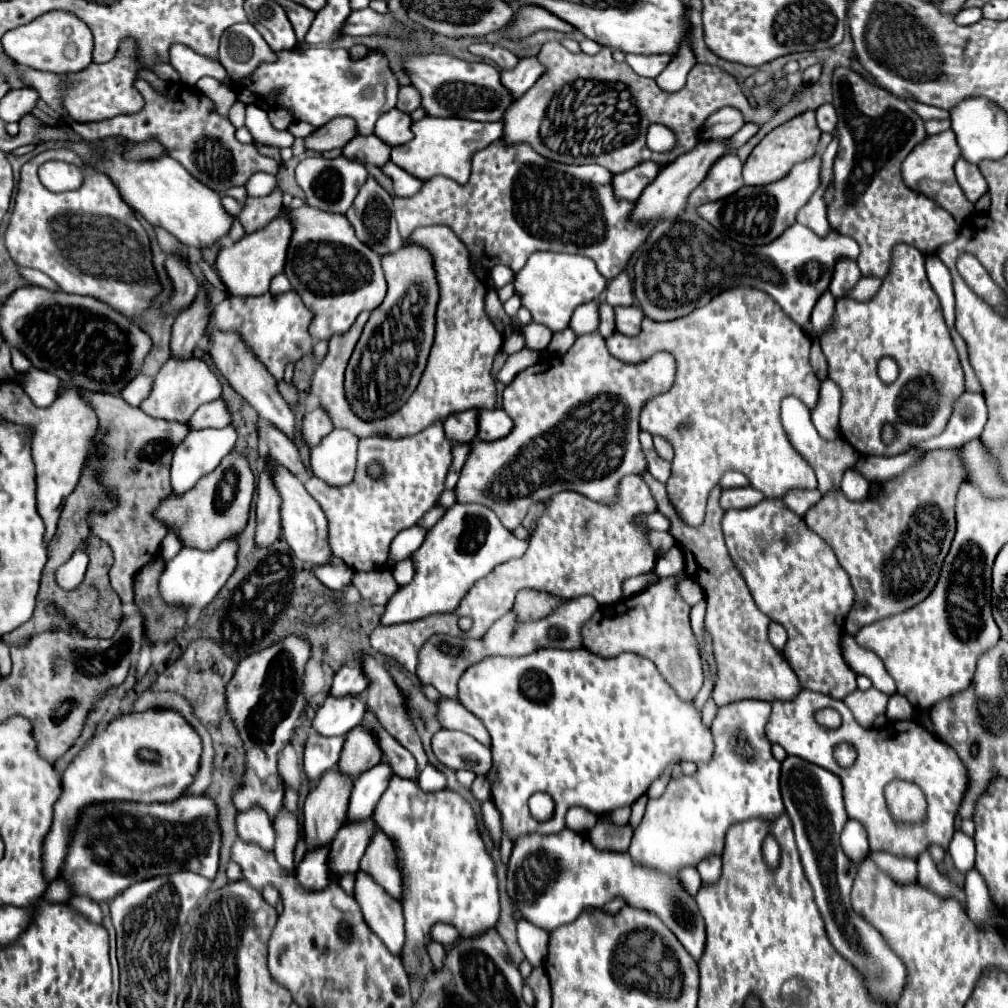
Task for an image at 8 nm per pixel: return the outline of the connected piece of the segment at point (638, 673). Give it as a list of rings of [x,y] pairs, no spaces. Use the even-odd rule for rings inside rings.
[[[542,648],[536,650],[528,656],[520,656],[520,658],[502,658],[502,656],[492,656],[492,658],[484,658],[482,662],[470,666],[460,682],[458,682],[458,690],[460,690],[460,702],[482,720],[482,724],[486,724],[490,736],[492,736],[492,756],[494,756],[494,770],[486,776],[492,784],[492,800],[502,816],[502,828],[510,834],[512,840],[516,840],[518,836],[524,834],[558,834],[560,830],[564,830],[564,816],[568,812],[568,808],[572,806],[582,806],[588,808],[594,814],[608,814],[616,808],[622,806],[630,806],[632,802],[636,802],[642,794],[646,794],[646,790],[650,788],[650,784],[662,774],[662,770],[676,758],[680,760],[690,760],[690,762],[698,762],[698,760],[708,760],[712,756],[712,734],[710,730],[702,724],[700,712],[694,708],[694,704],[686,704],[684,700],[680,700],[676,696],[676,692],[672,690],[672,686],[668,686],[660,672],[656,670],[656,666],[648,660],[642,658],[638,654],[620,654],[616,658],[600,658],[584,648],[578,650],[554,650],[554,648]],[[534,792],[548,792],[552,794],[554,800],[554,814],[550,820],[546,822],[538,822],[532,818],[530,810],[528,810],[528,798]]]

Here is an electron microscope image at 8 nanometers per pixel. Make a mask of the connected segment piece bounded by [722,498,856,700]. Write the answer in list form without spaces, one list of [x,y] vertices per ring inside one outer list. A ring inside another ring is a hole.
[[[766,498],[752,508],[726,510],[722,520],[722,530],[730,556],[738,566],[738,570],[742,572],[756,606],[774,622],[786,628],[788,642],[784,646],[784,656],[792,666],[792,670],[796,672],[800,684],[812,692],[844,700],[846,694],[856,690],[856,674],[846,664],[840,648],[844,618],[852,608],[854,590],[848,584],[848,576],[844,568],[838,564],[832,548],[816,532],[812,532],[798,514],[788,510],[782,500]]]

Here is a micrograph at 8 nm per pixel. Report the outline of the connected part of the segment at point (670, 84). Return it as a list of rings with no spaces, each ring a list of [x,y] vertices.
[[[684,38],[684,46],[680,46],[680,54],[674,54],[672,62],[660,72],[660,76],[656,78],[656,84],[666,90],[666,92],[676,92],[684,86],[686,76],[690,72],[690,68],[696,64],[694,52],[690,48],[688,38]]]

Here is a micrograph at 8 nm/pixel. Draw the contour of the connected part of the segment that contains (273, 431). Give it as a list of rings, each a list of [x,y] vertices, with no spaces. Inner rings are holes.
[[[258,420],[258,432],[266,436],[266,442],[268,442],[268,450],[270,450],[270,456],[280,464],[284,466],[286,470],[290,470],[294,476],[306,476],[306,468],[300,460],[300,454],[298,454],[298,448],[294,446],[294,442],[284,436],[278,428],[274,426],[266,426],[262,420]]]

